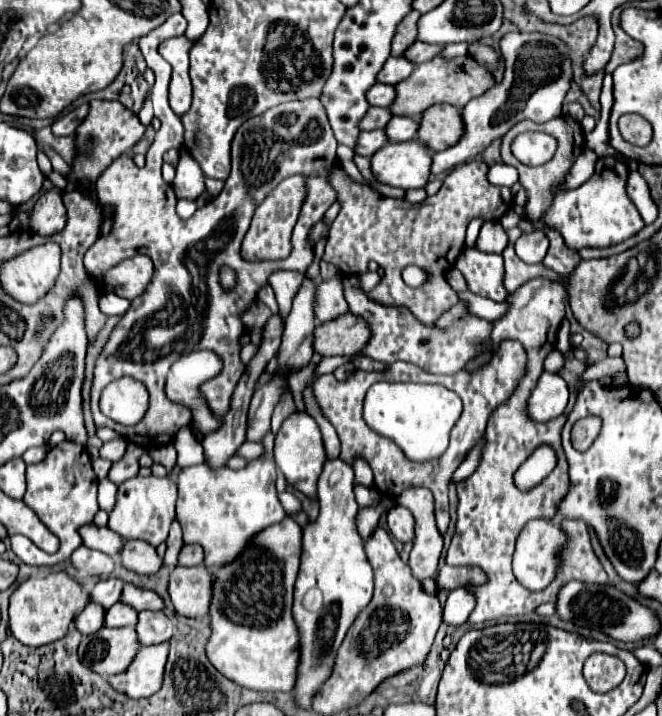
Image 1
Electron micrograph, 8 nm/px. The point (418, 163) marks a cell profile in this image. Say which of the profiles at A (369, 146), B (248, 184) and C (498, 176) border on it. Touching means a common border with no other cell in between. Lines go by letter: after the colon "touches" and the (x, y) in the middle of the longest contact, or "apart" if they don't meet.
A: touches (378, 149)
B: apart
C: apart

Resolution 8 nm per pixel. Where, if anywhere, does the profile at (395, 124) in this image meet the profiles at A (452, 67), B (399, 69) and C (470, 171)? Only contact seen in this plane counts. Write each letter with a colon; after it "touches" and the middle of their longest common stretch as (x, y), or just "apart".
A: touches (406, 116)
B: apart
C: apart

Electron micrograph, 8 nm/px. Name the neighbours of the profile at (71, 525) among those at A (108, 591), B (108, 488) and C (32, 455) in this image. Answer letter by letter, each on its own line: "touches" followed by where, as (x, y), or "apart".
A: apart
B: touches (97, 495)
C: touches (41, 460)

